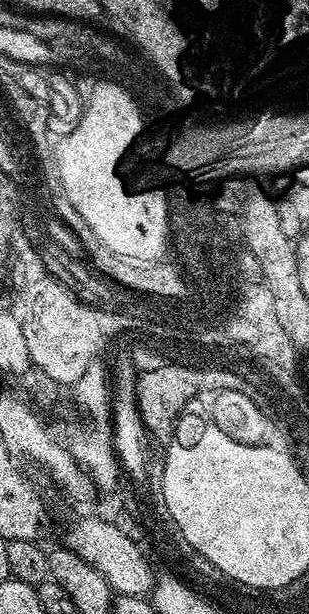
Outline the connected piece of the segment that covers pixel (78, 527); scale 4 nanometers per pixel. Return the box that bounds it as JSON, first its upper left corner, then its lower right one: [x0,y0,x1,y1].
[64,516,151,597]

